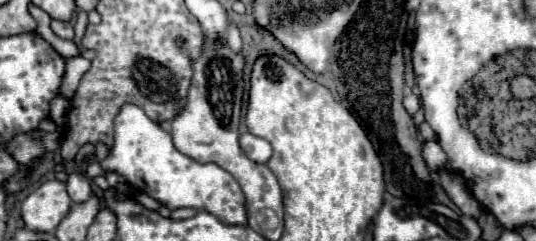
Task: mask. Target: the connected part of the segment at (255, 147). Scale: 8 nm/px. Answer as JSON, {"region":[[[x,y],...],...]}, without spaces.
{"region":[[[241,134],[239,138],[239,144],[241,144],[241,150],[253,160],[253,162],[259,162],[259,164],[265,164],[269,158],[271,158],[271,144],[263,138],[257,138],[253,134]]]}

